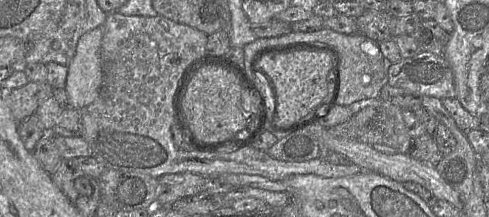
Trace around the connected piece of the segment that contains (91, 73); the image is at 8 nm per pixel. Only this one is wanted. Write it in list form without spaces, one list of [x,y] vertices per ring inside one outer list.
[[[103,25],[84,33],[78,40],[74,57],[67,69],[65,89],[70,107],[76,110],[90,105],[97,98],[102,81],[100,49]]]

